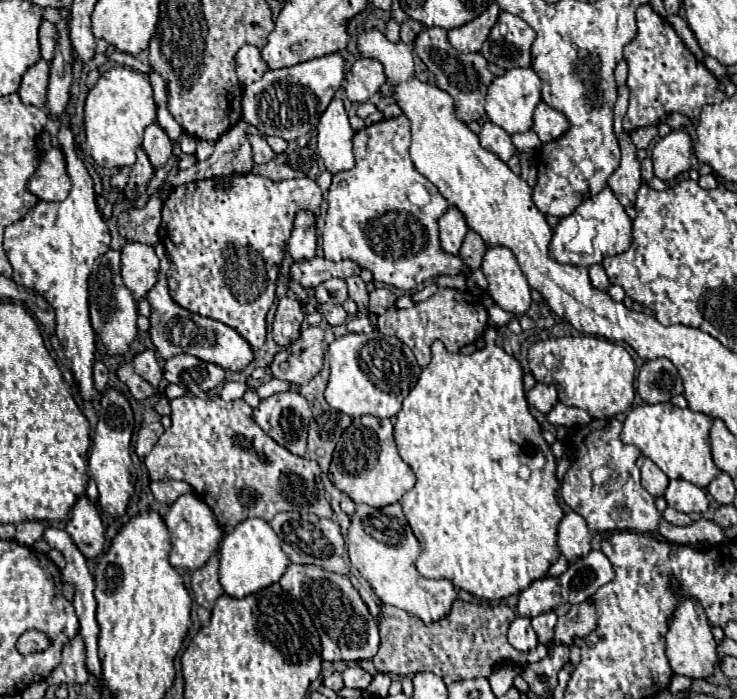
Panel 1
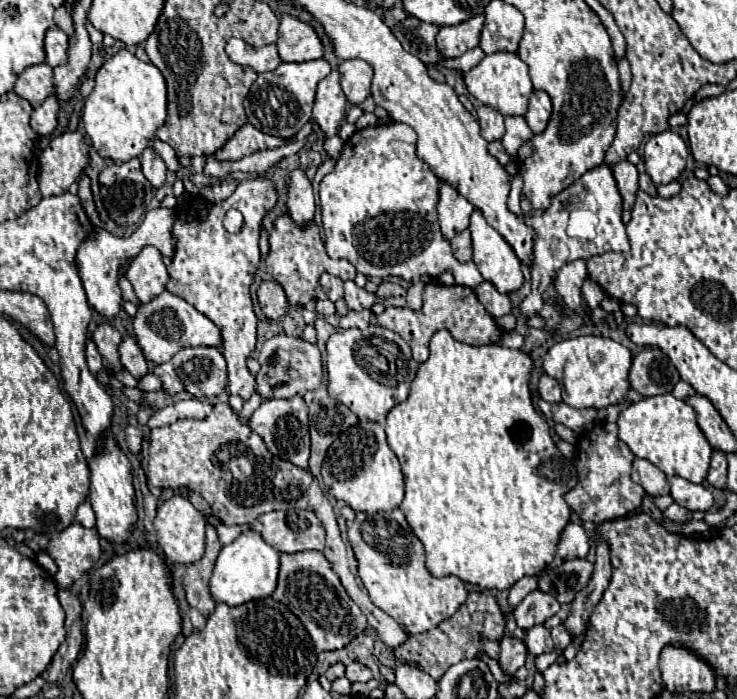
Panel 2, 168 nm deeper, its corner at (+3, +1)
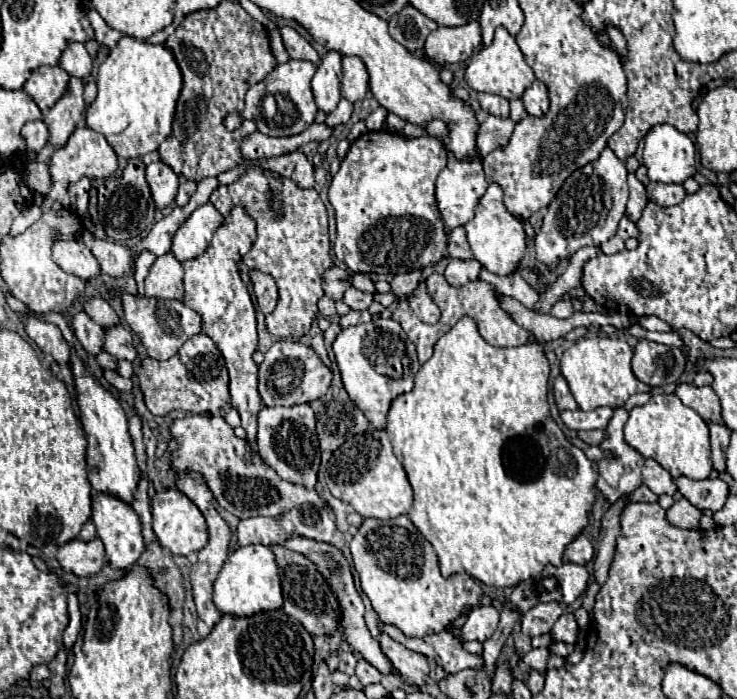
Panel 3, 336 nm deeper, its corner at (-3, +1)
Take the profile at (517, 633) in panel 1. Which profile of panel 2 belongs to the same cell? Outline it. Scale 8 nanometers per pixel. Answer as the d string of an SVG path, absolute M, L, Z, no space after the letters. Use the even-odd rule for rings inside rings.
M503 637L501 639L499 665L509 675L515 675L515 671L525 665L525 657L527 657L527 647L525 647L523 639L519 639L519 637Z

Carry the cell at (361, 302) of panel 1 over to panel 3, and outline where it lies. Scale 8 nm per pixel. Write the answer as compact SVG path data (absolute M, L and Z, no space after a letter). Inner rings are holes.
M349 287L345 291L345 295L343 295L343 303L349 305L351 309L357 309L357 311L365 311L371 305L371 301L373 301L371 293L363 293L363 291L355 289L355 287Z

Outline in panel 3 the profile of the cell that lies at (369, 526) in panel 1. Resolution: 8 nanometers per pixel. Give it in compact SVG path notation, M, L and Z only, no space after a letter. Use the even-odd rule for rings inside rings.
M407 515L395 519L367 519L351 541L351 555L379 621L403 631L405 637L425 637L445 631L461 613L479 605L483 589L467 575L443 577L431 543L417 533Z

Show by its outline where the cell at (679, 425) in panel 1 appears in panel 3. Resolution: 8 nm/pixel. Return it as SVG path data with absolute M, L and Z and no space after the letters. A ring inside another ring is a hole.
M673 393L651 395L649 403L631 409L625 423L625 443L637 449L643 457L655 459L673 479L677 477L677 471L689 479L707 479L713 469L709 429L705 421L691 407L685 407Z

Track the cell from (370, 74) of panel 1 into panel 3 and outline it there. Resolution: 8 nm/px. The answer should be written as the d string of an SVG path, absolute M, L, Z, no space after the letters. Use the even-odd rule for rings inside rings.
M343 57L343 79L341 79L341 95L349 101L361 101L369 89L369 75L359 57Z

